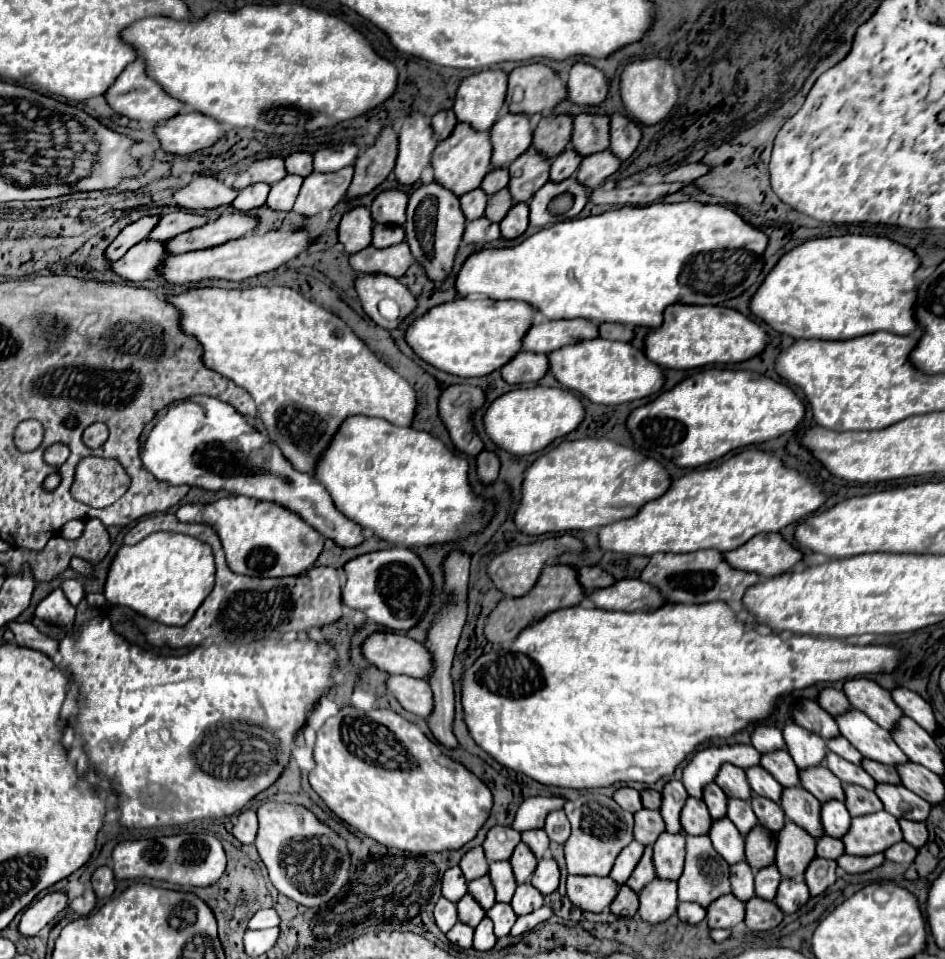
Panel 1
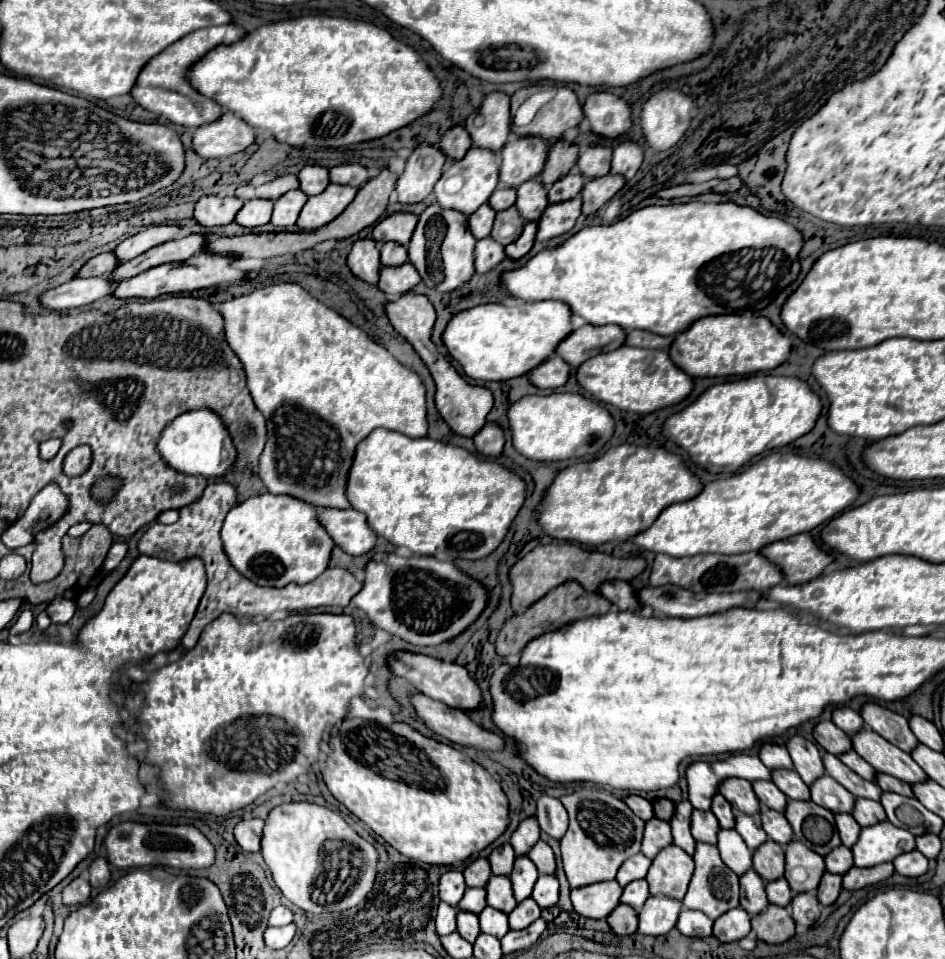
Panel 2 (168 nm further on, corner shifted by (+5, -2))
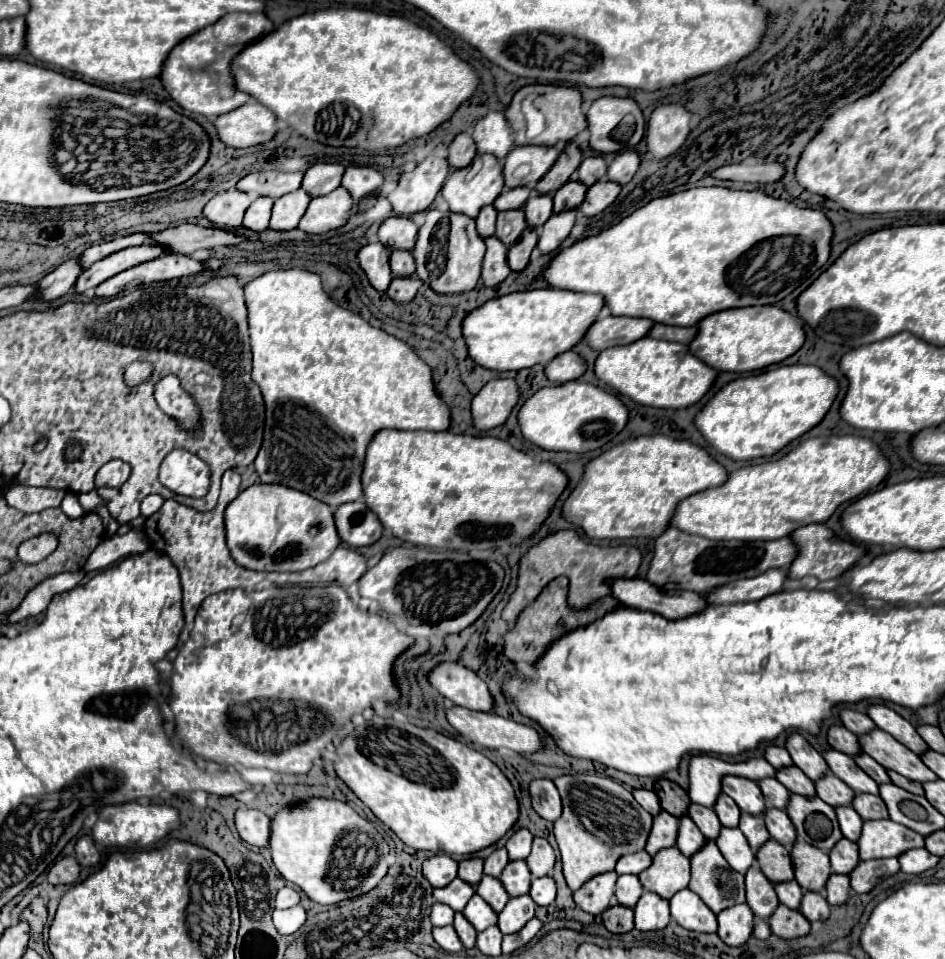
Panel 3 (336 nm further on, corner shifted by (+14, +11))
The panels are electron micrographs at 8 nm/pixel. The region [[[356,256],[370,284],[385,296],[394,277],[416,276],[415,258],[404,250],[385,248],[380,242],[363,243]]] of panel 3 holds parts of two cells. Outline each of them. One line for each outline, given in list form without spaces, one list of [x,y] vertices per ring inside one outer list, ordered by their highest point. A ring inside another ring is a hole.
[[[380,242],[363,243],[356,256],[358,264],[366,273],[370,284],[380,292],[381,296],[385,296],[391,280],[394,279],[390,269],[390,253],[391,249],[385,248]]]
[[[392,250],[390,253],[390,269],[394,277],[416,276],[415,258],[404,250]]]

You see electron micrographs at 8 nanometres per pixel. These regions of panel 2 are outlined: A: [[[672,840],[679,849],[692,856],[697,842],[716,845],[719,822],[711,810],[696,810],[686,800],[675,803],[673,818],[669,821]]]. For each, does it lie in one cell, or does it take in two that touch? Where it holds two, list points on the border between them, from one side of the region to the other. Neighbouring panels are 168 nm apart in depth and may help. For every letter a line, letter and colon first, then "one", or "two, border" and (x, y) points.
A: two, border (693, 809), (690, 812), (689, 829), (691, 836), (696, 842)

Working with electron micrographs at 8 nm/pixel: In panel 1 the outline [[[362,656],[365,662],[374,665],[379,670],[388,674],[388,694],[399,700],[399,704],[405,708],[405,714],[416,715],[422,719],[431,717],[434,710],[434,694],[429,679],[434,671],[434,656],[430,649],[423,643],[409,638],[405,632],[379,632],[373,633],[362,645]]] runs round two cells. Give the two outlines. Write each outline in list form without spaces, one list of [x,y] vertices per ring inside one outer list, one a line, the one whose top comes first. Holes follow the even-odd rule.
[[[405,632],[373,633],[362,645],[362,656],[365,662],[374,665],[388,675],[404,675],[412,678],[428,680],[434,671],[434,656],[423,643],[409,638]]]
[[[388,675],[388,694],[399,700],[405,714],[416,715],[422,719],[431,717],[434,710],[434,694],[428,680],[404,675]]]

